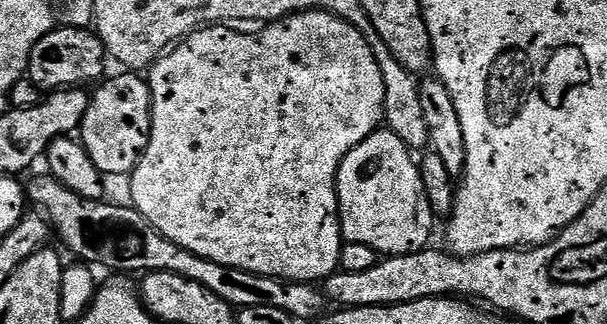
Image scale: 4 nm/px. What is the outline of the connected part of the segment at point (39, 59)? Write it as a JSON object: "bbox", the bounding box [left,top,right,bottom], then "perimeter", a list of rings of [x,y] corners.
{"bbox":[27,25,107,93],"perimeter":[[[58,25],[39,40],[35,49],[31,49],[27,78],[42,93],[85,89],[90,86],[88,83],[96,84],[106,78],[105,63],[107,64],[107,52],[97,34],[84,27]]]}

